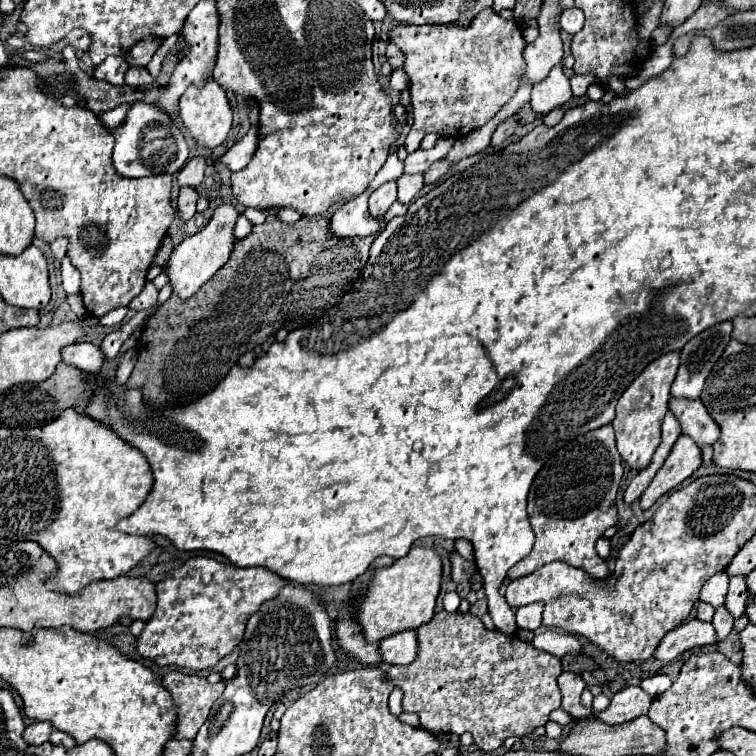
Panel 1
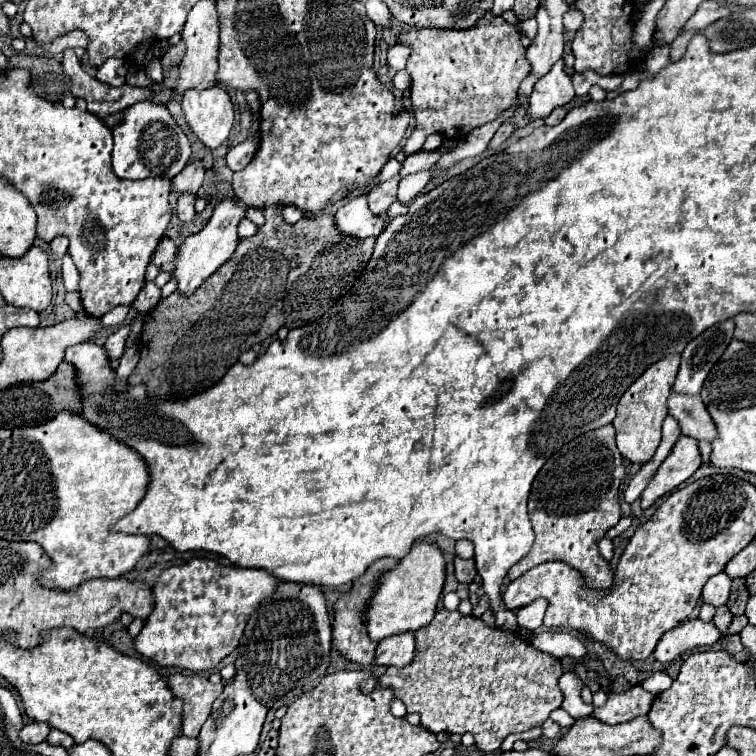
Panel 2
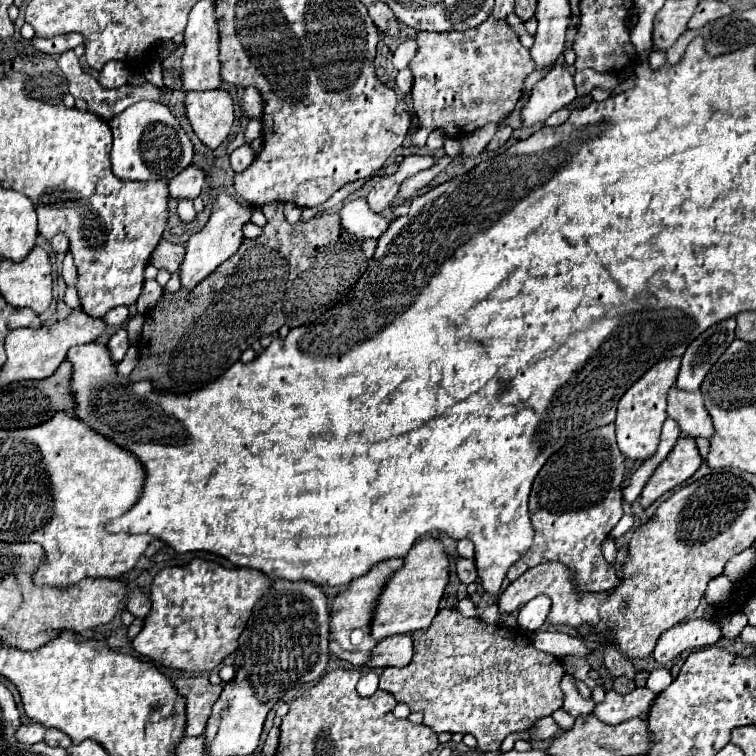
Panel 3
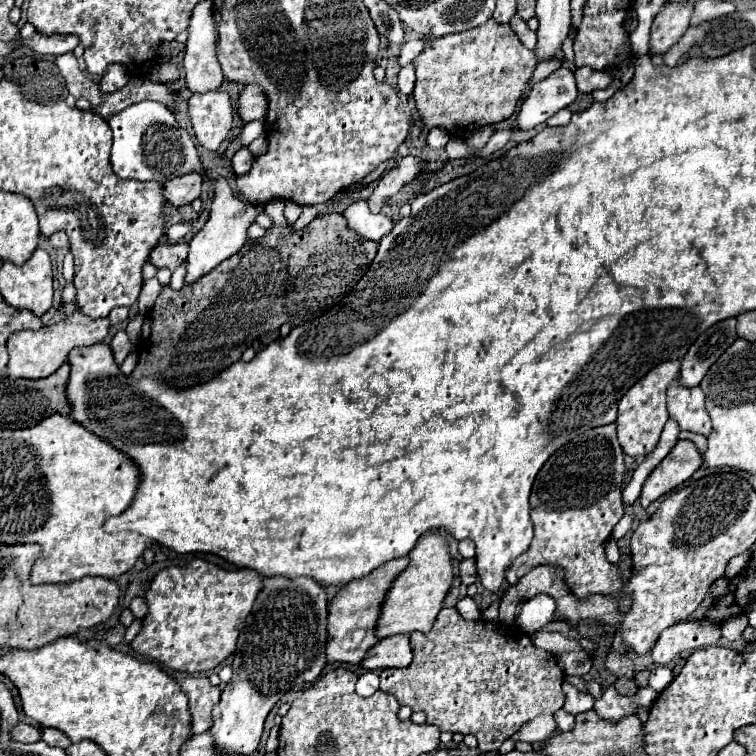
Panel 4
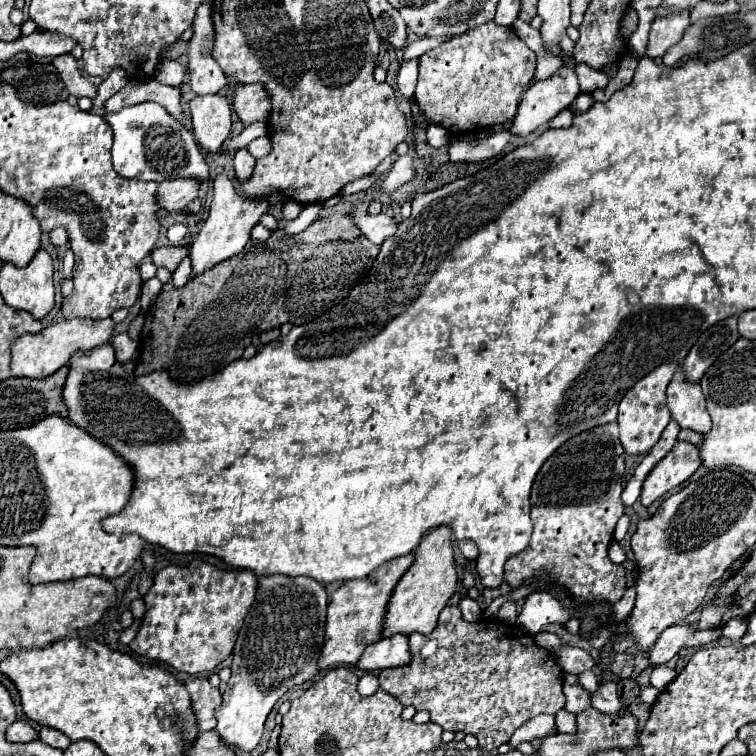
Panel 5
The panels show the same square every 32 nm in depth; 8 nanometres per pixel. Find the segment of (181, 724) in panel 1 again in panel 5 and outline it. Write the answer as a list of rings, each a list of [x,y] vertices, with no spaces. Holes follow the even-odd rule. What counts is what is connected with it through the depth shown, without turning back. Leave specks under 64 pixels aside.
[[[208,678],[186,680],[184,686],[186,686],[186,690],[190,692],[192,706],[194,706],[196,718],[198,718],[200,732],[214,730],[214,728],[216,728],[216,716],[214,716],[214,710],[220,706],[220,700],[222,700],[220,690],[214,688],[214,686],[210,686]]]

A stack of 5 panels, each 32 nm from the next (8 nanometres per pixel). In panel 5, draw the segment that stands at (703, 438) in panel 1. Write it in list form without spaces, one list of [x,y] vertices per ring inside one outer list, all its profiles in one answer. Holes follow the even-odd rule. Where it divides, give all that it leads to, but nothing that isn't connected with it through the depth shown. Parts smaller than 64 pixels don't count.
[[[682,364],[678,366],[678,372],[668,384],[668,408],[680,428],[690,428],[700,434],[706,434],[712,428],[700,384],[692,384],[686,380]]]

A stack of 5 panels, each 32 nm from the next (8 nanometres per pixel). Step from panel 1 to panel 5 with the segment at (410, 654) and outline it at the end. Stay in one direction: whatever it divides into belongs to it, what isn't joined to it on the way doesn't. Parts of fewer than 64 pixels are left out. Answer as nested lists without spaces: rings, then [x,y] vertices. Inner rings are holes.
[[[388,636],[380,638],[378,642],[370,644],[360,660],[356,662],[356,668],[364,672],[374,672],[374,670],[384,670],[392,666],[404,666],[410,660],[410,650],[408,650],[408,636]]]

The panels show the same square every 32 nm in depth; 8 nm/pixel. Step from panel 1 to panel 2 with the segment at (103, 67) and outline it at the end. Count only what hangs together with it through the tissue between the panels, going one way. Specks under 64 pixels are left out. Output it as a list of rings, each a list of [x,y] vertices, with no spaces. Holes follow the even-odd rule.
[[[110,58],[102,64],[102,68],[98,68],[98,74],[96,78],[104,84],[110,84],[110,86],[122,86],[126,82],[126,74],[128,74],[128,60],[122,60],[122,58]]]

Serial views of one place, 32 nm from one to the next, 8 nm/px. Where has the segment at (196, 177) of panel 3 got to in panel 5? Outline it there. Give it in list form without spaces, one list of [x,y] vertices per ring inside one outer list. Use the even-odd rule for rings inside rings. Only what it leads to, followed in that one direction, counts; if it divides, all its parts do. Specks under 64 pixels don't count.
[[[164,180],[158,184],[156,192],[156,202],[158,208],[166,212],[180,212],[184,204],[192,202],[198,196],[200,184],[196,180]]]

